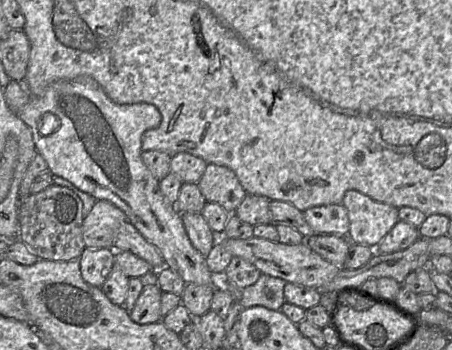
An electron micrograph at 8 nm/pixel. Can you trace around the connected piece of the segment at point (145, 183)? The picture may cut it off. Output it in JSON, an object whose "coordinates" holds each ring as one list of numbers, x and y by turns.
{"coordinates":[[71,80,52,83,40,96,32,96,18,112,18,117,29,126,37,153,47,163,54,176,71,182,79,190,97,201,105,200,124,212,126,219,161,253,164,267,176,272,186,283,217,285,217,278,209,270,205,257,192,245,184,228,181,212,171,204,159,188,159,180,142,159,142,135,159,126,161,114,151,103,118,104,94,81]]}

